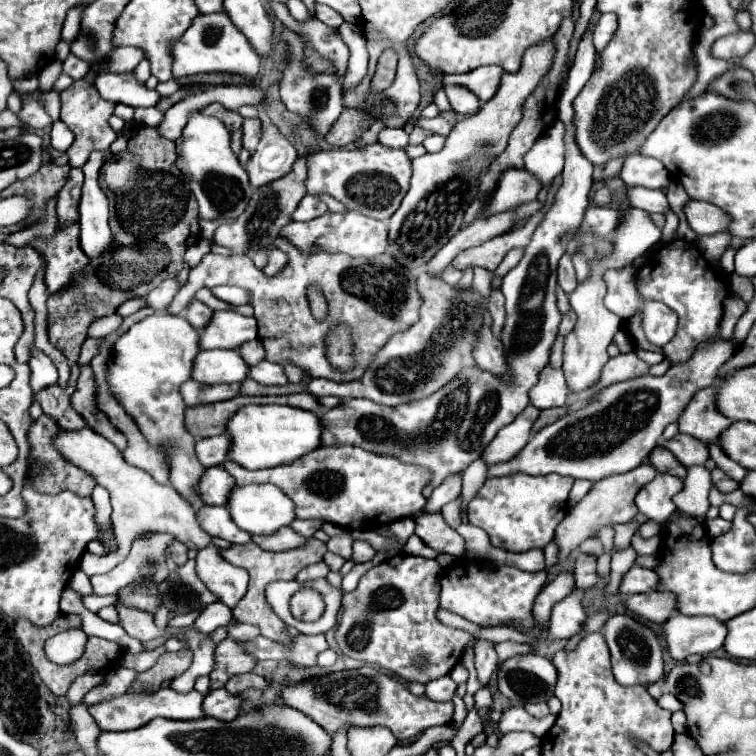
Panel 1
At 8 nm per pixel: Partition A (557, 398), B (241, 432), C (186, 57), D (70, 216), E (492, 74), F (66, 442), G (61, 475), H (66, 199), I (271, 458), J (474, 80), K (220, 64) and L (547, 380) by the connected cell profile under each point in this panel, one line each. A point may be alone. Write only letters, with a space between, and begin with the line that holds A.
A L
B I
C K
D H
E J
F
G

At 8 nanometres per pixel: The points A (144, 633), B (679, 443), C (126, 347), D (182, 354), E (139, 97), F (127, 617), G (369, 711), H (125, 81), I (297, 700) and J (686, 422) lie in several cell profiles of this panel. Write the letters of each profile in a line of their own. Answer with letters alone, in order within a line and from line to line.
A F
B
C D
E H
G I
J

